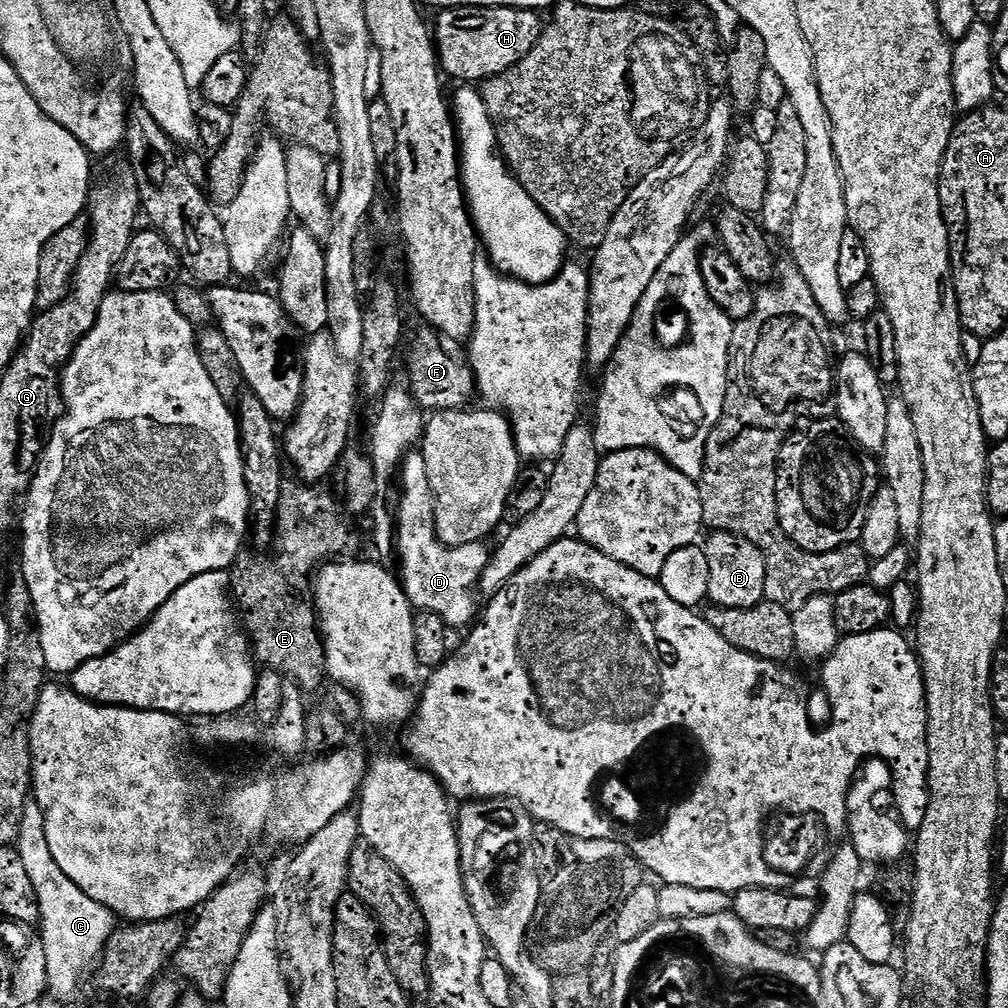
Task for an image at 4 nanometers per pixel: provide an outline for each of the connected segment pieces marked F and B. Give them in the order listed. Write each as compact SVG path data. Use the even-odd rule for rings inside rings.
M428 330L419 338L418 348L412 354L410 391L421 408L433 413L467 409L471 405L468 403L478 396L477 378L469 357L460 356L460 348L452 340L455 339L445 338L439 331Z
M713 531L706 555L711 572L708 595L713 605L722 608L752 608L765 603L768 596L769 560L761 546L734 531Z

